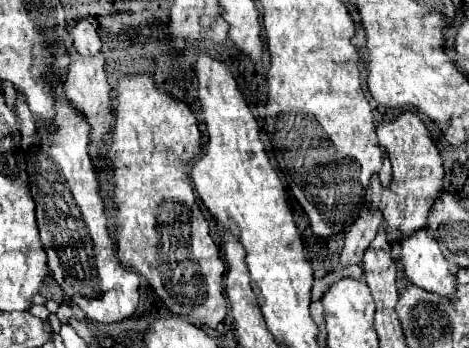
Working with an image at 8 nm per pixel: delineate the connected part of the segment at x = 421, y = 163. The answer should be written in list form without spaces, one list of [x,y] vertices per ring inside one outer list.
[[[403,112],[397,120],[383,120],[377,128],[379,144],[385,148],[393,164],[393,182],[389,188],[381,188],[379,178],[371,182],[371,212],[379,210],[389,228],[389,242],[397,244],[405,234],[415,234],[427,228],[427,218],[433,202],[439,198],[443,186],[443,164],[435,142],[429,138],[427,128],[413,112]]]

